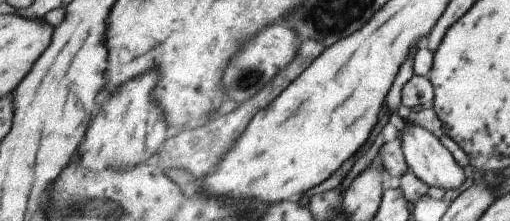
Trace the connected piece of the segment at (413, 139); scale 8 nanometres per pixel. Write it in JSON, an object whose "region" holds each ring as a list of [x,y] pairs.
{"region":[[[408,126],[403,133],[399,133],[403,140],[404,154],[408,166],[413,173],[428,186],[442,187],[443,189],[461,189],[467,181],[465,168],[457,163],[453,153],[439,141],[431,130],[421,126]]]}

